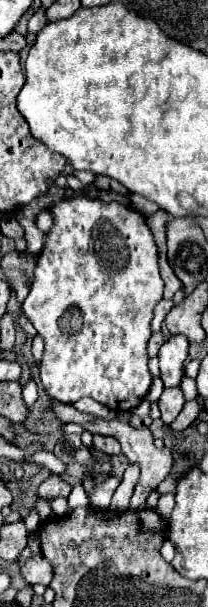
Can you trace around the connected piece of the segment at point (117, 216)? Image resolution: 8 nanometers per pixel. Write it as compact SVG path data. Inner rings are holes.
M77 196L61 200L51 212L55 226L47 234L31 292L23 302L25 316L45 340L45 352L39 364L43 388L61 404L73 404L89 396L109 410L129 412L141 404L151 386L147 342L151 336L153 310L157 302L163 300L163 280L159 274L153 234L139 212L117 202L103 204L99 200Z

